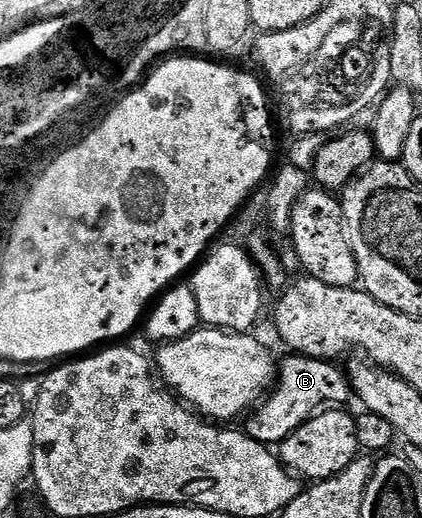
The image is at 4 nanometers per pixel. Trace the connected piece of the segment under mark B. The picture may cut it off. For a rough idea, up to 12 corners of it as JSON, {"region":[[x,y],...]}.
{"region":[[287,355],[249,436],[278,446],[328,407],[352,400],[348,374]]}

